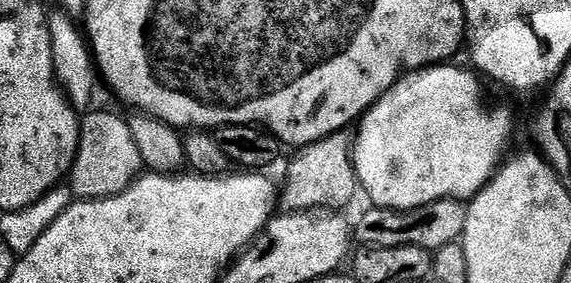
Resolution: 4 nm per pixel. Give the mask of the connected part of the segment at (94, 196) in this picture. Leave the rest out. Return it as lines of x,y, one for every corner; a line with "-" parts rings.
86,112
80,118
81,138
77,158
71,163
73,174
69,180
67,177
72,196
86,201
97,201
100,197
124,193
125,188
137,180
143,169
139,147
135,147
135,139
131,139
126,118
116,117
113,113
93,112

